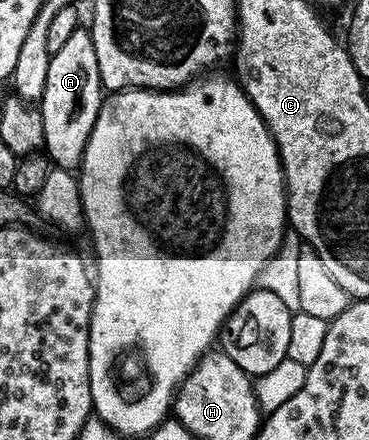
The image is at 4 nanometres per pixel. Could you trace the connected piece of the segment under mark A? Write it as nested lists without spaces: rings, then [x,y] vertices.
[[[80,28],[68,36],[60,52],[50,55],[48,80],[40,99],[44,120],[44,153],[55,167],[71,172],[81,167],[84,148],[103,101],[104,87],[96,64],[96,48],[89,29]]]

